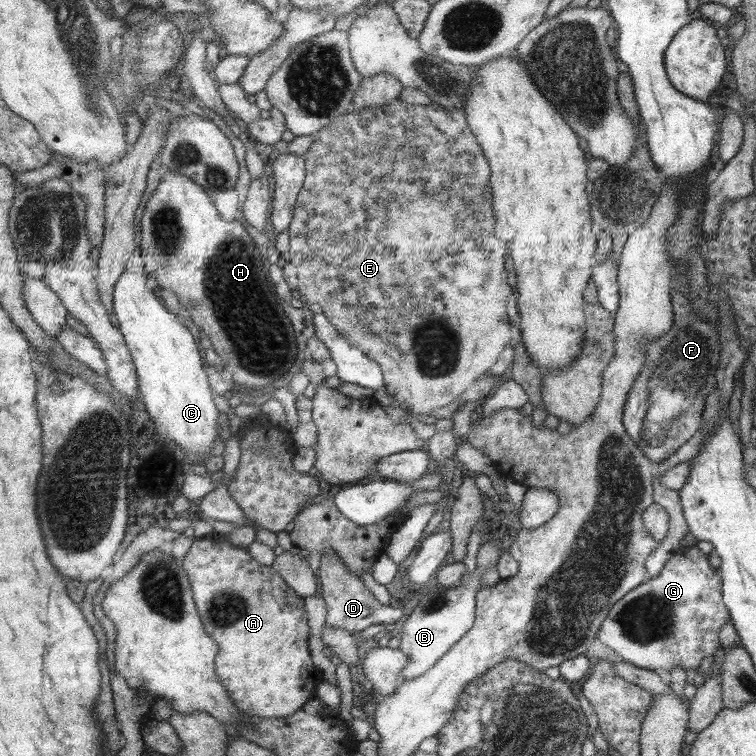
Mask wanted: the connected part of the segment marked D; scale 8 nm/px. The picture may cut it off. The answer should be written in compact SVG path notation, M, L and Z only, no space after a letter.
M331 550L321 554L316 576L319 581L318 595L324 600L325 606L327 606L325 625L329 627L340 628L357 634L371 626L371 624L393 624L395 620L399 620L401 617L401 609L391 607L390 605L381 605L363 585L361 579L353 576L345 568L341 558L337 558Z

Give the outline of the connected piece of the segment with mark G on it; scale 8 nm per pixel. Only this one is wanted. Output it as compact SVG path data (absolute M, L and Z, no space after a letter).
M689 546L684 554L674 554L673 557L669 558L657 576L651 577L651 580L647 580L646 583L641 583L638 587L633 588L633 590L623 595L622 598L610 608L607 613L607 618L603 619L603 624L599 627L598 638L601 644L605 644L607 648L613 650L616 654L616 658L621 658L625 662L637 666L637 668L650 671L663 668L663 670L670 671L674 666L679 666L679 668L683 670L687 670L687 668L697 670L702 658L716 654L715 650L719 648L717 632L719 632L719 628L729 620L729 616L730 614L727 614L723 602L719 602L719 576L717 576L717 572L713 570L713 565L707 562L707 555L705 553L701 552L696 546Z

